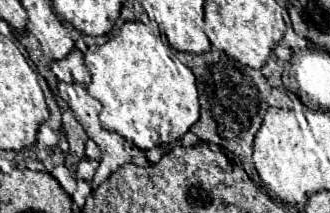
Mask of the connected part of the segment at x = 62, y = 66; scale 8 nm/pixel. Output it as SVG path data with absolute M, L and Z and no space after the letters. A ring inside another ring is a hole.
M77 48L67 58L51 62L51 70L63 82L77 82L83 86L87 86L91 82L91 74L83 62L83 52Z

